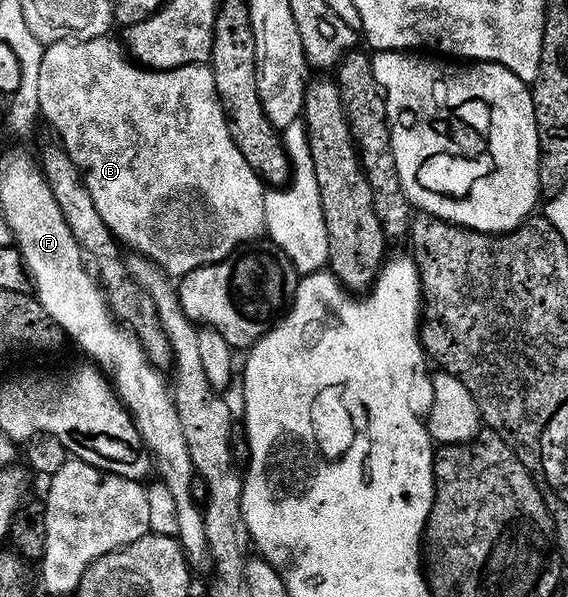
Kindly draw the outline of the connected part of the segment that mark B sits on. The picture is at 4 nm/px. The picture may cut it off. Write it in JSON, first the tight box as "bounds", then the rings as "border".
{"bounds":[39,35,266,278],"border":[[[112,35],[96,36],[93,40],[60,40],[48,45],[40,63],[39,106],[43,120],[57,131],[56,139],[67,150],[71,162],[81,172],[87,190],[91,190],[91,199],[95,201],[95,210],[122,245],[133,247],[134,253],[146,256],[170,278],[186,276],[191,270],[208,264],[217,264],[232,256],[238,248],[258,239],[265,232],[265,193],[266,185],[255,169],[247,166],[247,158],[235,146],[229,129],[229,119],[221,105],[219,94],[215,90],[215,78],[212,67],[204,64],[188,64],[182,68],[154,70],[134,62],[127,55],[127,49],[120,39],[112,40]]]}

